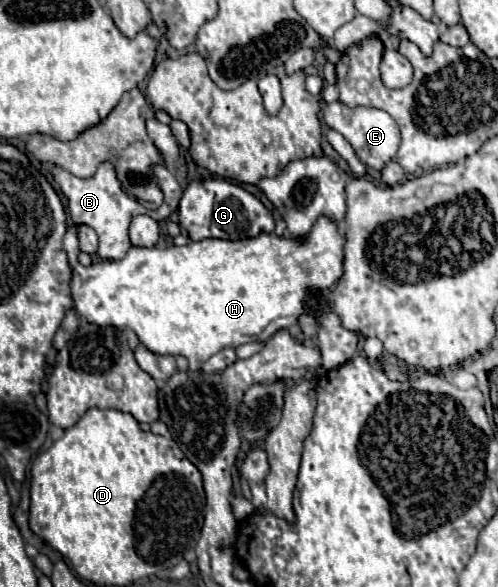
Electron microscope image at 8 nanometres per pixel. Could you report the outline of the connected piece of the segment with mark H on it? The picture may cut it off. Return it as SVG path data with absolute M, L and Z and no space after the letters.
M325 216L315 222L311 234L303 240L259 234L259 238L247 238L239 242L207 238L169 248L131 246L123 260L105 260L91 266L81 266L77 260L80 253L79 242L73 228L67 230L63 246L73 270L71 294L73 308L79 318L85 318L87 322L97 326L113 326L119 330L129 328L139 336L141 344L147 350L161 356L185 356L189 360L191 372L197 372L197 364L207 362L223 348L235 348L251 342L253 338L263 342L267 334L275 334L275 330L281 328L291 328L303 312L301 298L305 298L307 290L331 288L343 274L343 234L339 230L339 224Z

